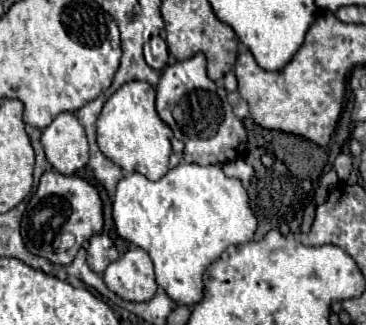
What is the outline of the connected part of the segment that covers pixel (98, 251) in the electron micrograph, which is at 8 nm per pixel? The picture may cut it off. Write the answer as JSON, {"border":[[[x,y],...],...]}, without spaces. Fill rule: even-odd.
{"border":[[[102,232],[100,234],[94,234],[88,240],[86,252],[88,252],[88,256],[86,256],[88,266],[94,272],[98,272],[98,274],[102,274],[110,262],[114,262],[114,260],[120,258],[120,254],[118,254],[114,242],[110,240],[110,236],[108,234],[102,234]]]}

